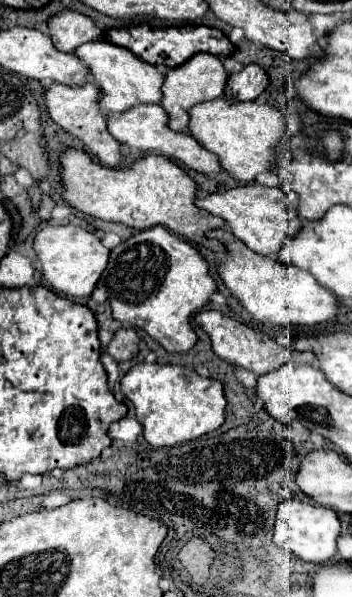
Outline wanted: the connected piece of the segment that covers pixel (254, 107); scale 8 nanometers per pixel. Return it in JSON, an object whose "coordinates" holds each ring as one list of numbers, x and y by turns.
{"coordinates":[[225,98,199,102,189,110,189,132,191,136,209,152,219,158,219,166,223,172,241,182,253,182,259,172,275,170,273,148,281,142,281,136,291,128,291,132,299,132,299,116,285,116,277,108,269,104,257,102,231,102]]}

